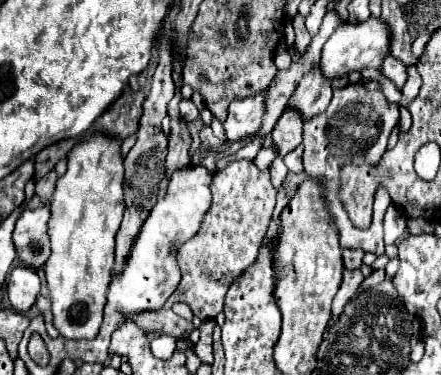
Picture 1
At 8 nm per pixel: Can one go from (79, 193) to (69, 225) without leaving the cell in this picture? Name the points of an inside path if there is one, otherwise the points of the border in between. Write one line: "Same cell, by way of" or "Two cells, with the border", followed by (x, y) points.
Same cell, by way of (73, 209)

